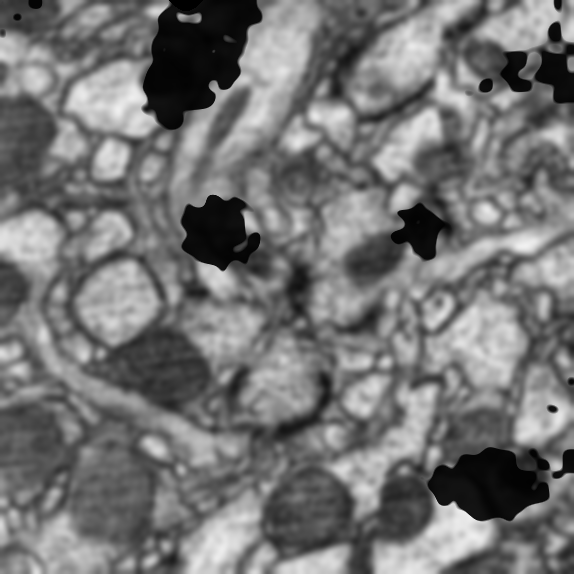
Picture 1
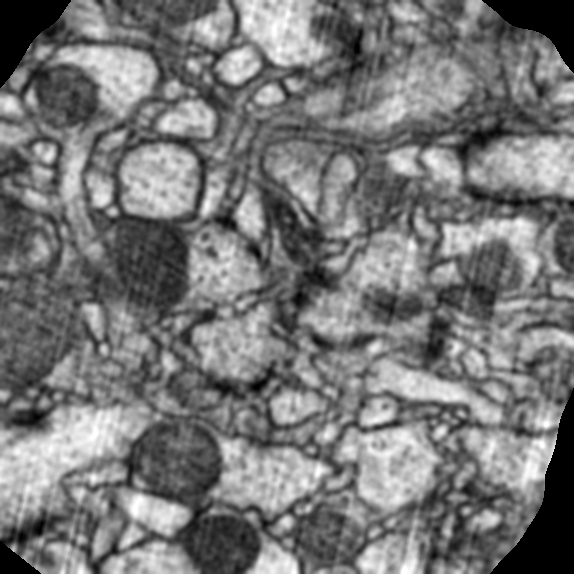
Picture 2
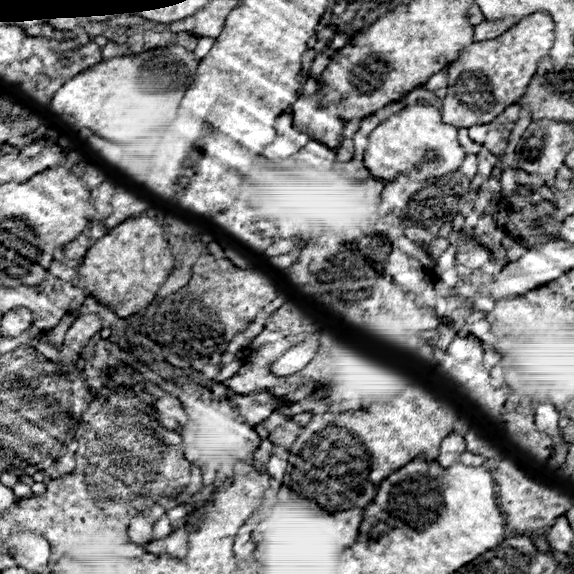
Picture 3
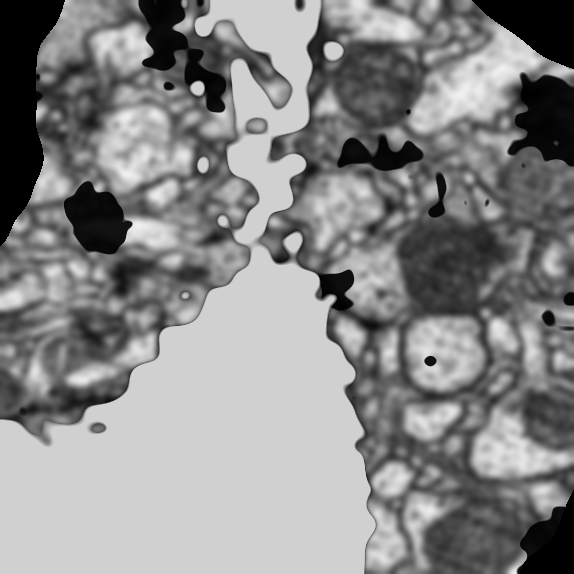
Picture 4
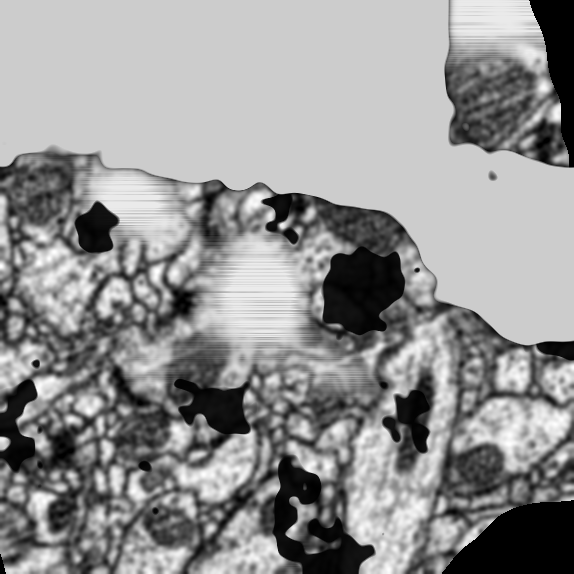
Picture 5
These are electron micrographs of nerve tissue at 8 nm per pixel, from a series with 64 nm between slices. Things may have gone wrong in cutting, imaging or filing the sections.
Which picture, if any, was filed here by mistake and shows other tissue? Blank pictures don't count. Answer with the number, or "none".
none

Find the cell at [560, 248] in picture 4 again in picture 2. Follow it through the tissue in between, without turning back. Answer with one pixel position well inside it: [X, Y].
[38, 250]

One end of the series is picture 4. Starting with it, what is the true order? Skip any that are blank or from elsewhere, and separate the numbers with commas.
4, 2, 1, 5, 3

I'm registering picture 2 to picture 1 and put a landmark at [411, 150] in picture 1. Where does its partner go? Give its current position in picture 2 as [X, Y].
[483, 243]

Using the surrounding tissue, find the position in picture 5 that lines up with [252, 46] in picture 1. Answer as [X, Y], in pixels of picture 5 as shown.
[405, 516]

